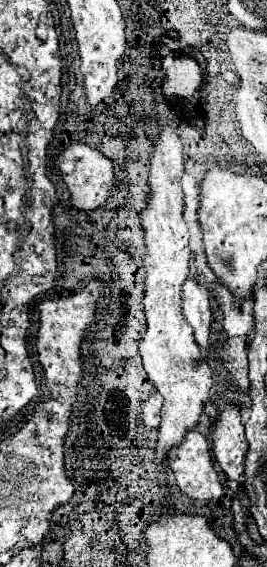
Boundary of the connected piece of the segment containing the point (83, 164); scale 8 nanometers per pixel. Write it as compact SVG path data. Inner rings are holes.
M84 143L70 145L66 151L58 155L58 163L74 163L74 171L68 175L62 175L62 181L68 185L70 191L70 205L80 211L92 211L106 203L106 199L114 191L114 165L108 157L104 157L98 149L88 147Z

